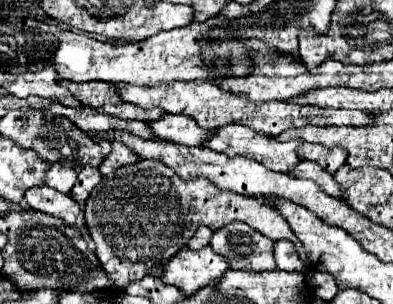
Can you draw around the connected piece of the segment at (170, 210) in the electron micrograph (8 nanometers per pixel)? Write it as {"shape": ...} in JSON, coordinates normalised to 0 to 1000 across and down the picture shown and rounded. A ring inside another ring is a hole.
{"shape":[[[356,523],[270,576],[219,655],[214,714],[229,780],[244,799],[244,839],[260,859],[260,885],[280,905],[295,944],[341,931],[377,905],[392,872],[438,852],[463,813],[473,813],[483,773],[494,773],[509,740],[550,760],[575,734],[631,734],[692,793],[738,786],[768,859],[784,865],[784,845],[753,773],[738,760],[728,720],[718,720],[718,707],[672,661],[565,628],[529,589],[463,595],[443,556],[382,523]]]}

